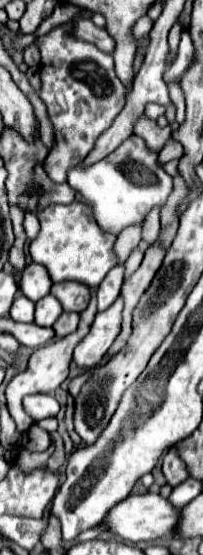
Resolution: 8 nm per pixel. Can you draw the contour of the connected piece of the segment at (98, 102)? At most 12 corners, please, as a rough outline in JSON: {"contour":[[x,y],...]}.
{"contour":[[69,35],[37,37],[53,125],[45,171],[79,165],[125,105],[113,57]]}

